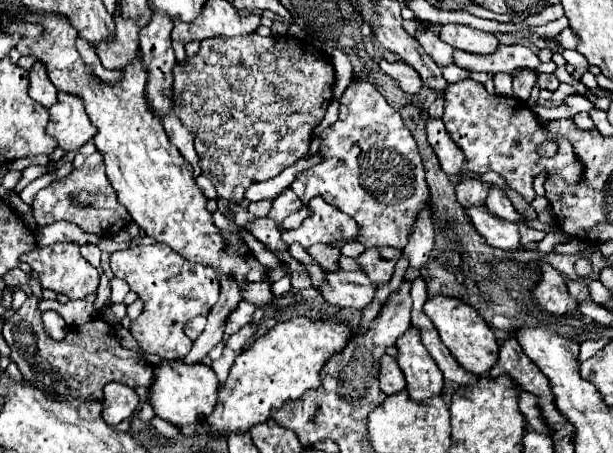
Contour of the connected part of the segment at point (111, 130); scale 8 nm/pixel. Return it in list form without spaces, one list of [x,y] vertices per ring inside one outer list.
[[[26,16],[24,18],[26,22],[38,22],[46,28],[46,34],[42,38],[20,38],[18,42],[18,50],[22,56],[34,56],[36,60],[40,60],[46,68],[48,68],[48,76],[52,80],[52,84],[62,90],[62,92],[68,92],[68,94],[74,94],[78,98],[84,100],[86,104],[86,112],[88,112],[88,118],[92,120],[92,124],[98,128],[96,136],[94,136],[94,144],[98,148],[98,152],[102,154],[104,158],[104,164],[106,164],[106,174],[108,174],[108,180],[112,184],[112,188],[116,190],[118,194],[118,200],[120,204],[126,206],[126,210],[132,214],[134,222],[150,236],[154,236],[158,242],[164,242],[168,244],[174,252],[178,252],[180,256],[184,256],[186,260],[192,260],[192,262],[200,262],[200,264],[206,264],[206,266],[212,266],[216,272],[228,272],[232,274],[238,282],[242,280],[248,280],[252,284],[248,284],[244,290],[242,290],[242,296],[244,300],[256,304],[256,306],[268,306],[270,302],[276,302],[278,306],[290,306],[294,304],[296,300],[296,294],[294,290],[286,292],[282,298],[274,298],[272,296],[272,290],[270,290],[270,280],[266,278],[266,266],[262,266],[256,258],[250,258],[248,262],[242,262],[240,258],[230,258],[230,256],[224,256],[222,250],[224,250],[224,240],[218,232],[218,228],[214,226],[212,222],[212,214],[206,210],[206,196],[202,194],[202,190],[196,186],[194,178],[192,178],[192,172],[190,172],[190,166],[182,160],[182,156],[178,156],[178,150],[170,144],[164,128],[162,128],[162,122],[152,114],[152,110],[146,106],[146,98],[144,98],[144,86],[146,86],[146,70],[144,66],[140,64],[140,60],[136,58],[132,64],[128,64],[124,68],[124,80],[118,82],[118,84],[108,84],[104,82],[104,86],[100,84],[100,80],[92,78],[88,66],[82,62],[82,58],[78,56],[76,48],[74,48],[74,42],[76,42],[76,30],[70,26],[70,22],[66,22],[62,16]]]

